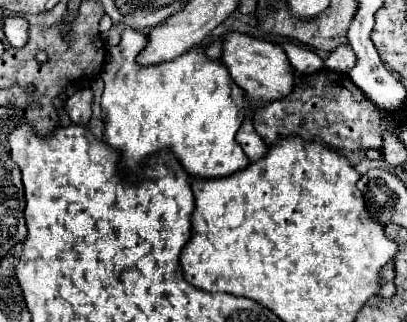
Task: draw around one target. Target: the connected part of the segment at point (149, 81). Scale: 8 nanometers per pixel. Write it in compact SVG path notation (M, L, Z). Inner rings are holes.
M125 30L121 34L121 42L109 48L107 62L101 70L101 78L105 82L105 92L101 98L105 142L119 152L121 170L127 174L143 174L145 162L163 150L173 152L191 178L225 178L245 170L251 160L237 142L237 132L245 120L245 92L231 80L227 68L217 60L207 60L201 46L185 52L173 62L141 68L137 66L135 56L143 50L145 42L147 36L143 32Z

